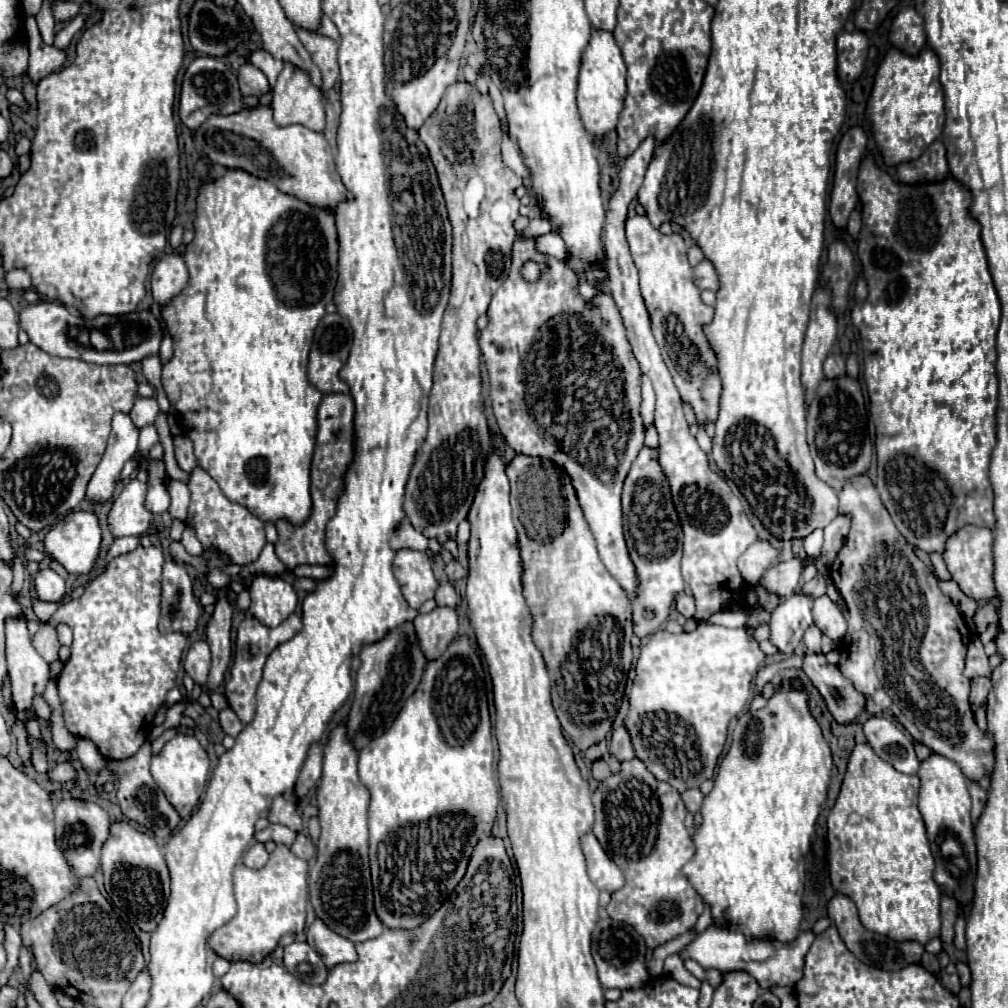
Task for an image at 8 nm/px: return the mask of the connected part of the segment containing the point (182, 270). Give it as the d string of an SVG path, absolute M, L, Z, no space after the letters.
M179 254L163 256L151 274L151 292L153 300L159 306L167 306L187 284L187 266Z

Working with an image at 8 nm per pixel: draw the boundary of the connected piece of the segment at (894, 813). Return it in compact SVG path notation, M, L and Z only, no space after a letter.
M857 744L837 802L827 816L829 872L833 888L857 904L865 928L893 940L927 944L939 936L941 892L933 880L935 860L917 808L917 792L917 776L897 772L869 744Z

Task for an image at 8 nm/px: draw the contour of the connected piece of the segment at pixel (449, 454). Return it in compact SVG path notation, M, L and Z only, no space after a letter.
M455 82L447 88L447 94L437 106L437 112L433 112L433 116L423 124L419 138L425 142L431 162L437 170L439 184L447 202L449 220L453 226L453 282L449 304L441 324L433 388L429 394L429 434L425 438L425 444L421 446L421 452L407 482L405 512L417 532L427 538L435 538L439 540L439 544L443 544L455 538L457 524L467 518L477 486L483 478L485 460L491 452L491 434L481 398L479 336L475 322L481 314L487 312L493 292L505 282L509 274L511 246L515 236L513 220L519 216L521 206L519 198L515 196L515 188L523 182L501 160L501 128L491 98L487 94L477 92L469 82Z

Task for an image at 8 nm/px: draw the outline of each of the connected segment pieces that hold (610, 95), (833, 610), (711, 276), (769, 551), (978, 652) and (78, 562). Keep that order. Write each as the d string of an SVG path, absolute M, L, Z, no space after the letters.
M593 30L591 42L585 50L581 72L579 72L579 88L577 88L577 104L579 104L579 114L581 120L587 128L587 132L595 140L605 140L605 134L615 130L619 112L623 110L625 102L625 62L621 56L619 46L615 44L615 38L611 32L597 32Z
M821 596L821 598L815 600L815 604L813 604L813 622L835 644L839 644L841 638L845 636L847 622L845 622L839 606L835 602L831 602L829 596Z
M703 260L693 268L693 282L699 290L717 290L719 288L715 268L709 260Z
M757 540L739 556L737 566L739 566L743 580L747 584L755 586L759 582L761 574L773 564L775 558L777 558L777 550L767 540Z
M979 640L969 644L969 652L967 652L967 660L965 660L965 676L969 676L969 678L991 676L989 658L983 652L983 644Z
M67 512L55 526L49 528L49 532L43 538L45 552L57 560L69 574L89 574L93 570L95 558L99 554L101 544L101 528L97 522L97 516L93 512Z

